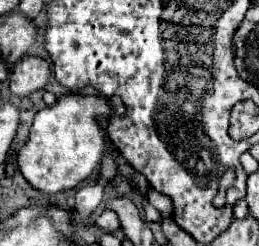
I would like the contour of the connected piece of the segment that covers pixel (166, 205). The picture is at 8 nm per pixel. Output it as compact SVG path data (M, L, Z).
M149 190L147 198L149 198L149 204L155 206L155 208L161 212L163 218L171 218L171 216L173 216L173 202L171 202L169 196L159 194L157 190Z

